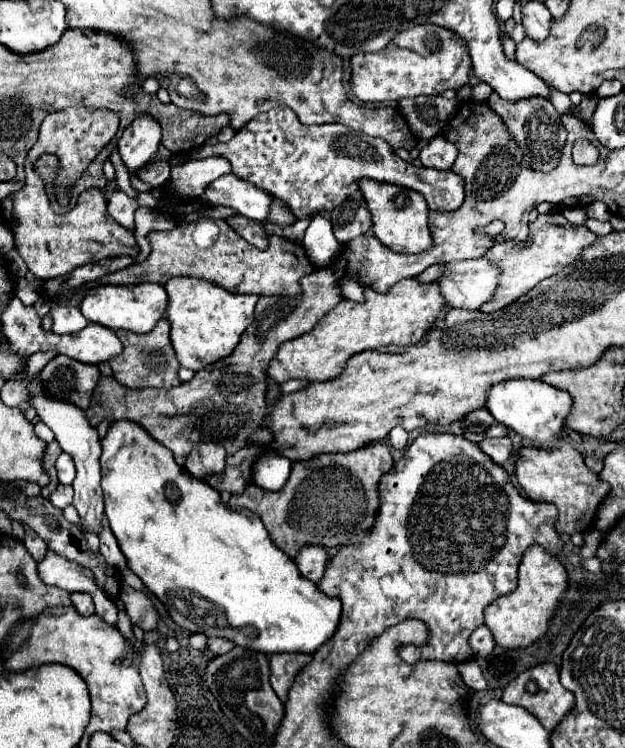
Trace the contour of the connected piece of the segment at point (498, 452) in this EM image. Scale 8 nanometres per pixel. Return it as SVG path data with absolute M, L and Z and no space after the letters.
M510 437L482 439L482 441L478 443L478 447L480 447L490 459L494 459L498 465L512 457L512 441L510 441Z

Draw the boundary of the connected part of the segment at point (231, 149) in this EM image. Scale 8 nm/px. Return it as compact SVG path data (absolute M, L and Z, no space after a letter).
M278 105L278 107L274 107L266 113L256 115L228 143L216 143L216 145L204 143L190 152L190 158L193 160L211 156L228 159L230 165L232 165L232 173L236 177L250 181L252 185L260 187L262 191L266 191L272 197L286 203L290 207L290 211L296 215L296 219L304 219L304 217L312 215L312 211L314 213L332 211L348 195L352 195L358 189L356 181L360 181L362 177L414 189L414 191L424 195L430 211L456 211L464 203L464 179L460 175L456 175L454 171L438 171L438 169L414 165L412 161L402 161L386 141L376 139L376 137L368 137L368 135L358 133L358 131L352 131L350 127L340 125L340 123L308 125L306 127L298 121L294 111L290 111L288 107L282 107L282 105Z

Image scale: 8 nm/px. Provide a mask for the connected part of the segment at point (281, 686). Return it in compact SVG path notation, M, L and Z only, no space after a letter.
M276 653L276 655L270 655L270 683L282 701L286 701L288 689L294 681L298 669L302 669L310 661L312 661L310 653Z

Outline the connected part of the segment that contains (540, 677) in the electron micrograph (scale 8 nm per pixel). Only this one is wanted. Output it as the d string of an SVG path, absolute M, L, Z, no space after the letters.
M544 663L544 665L536 665L524 673L520 673L516 679L512 679L502 693L502 701L508 705L518 705L522 709L526 709L528 713L532 713L542 725L544 729L552 731L558 721L574 707L574 695L570 691L566 691L560 683L558 677L558 667L554 663Z

